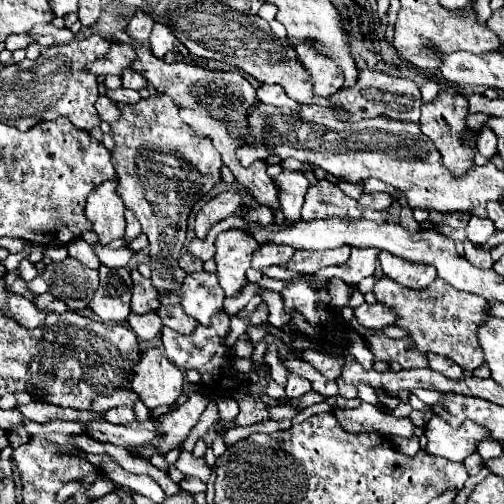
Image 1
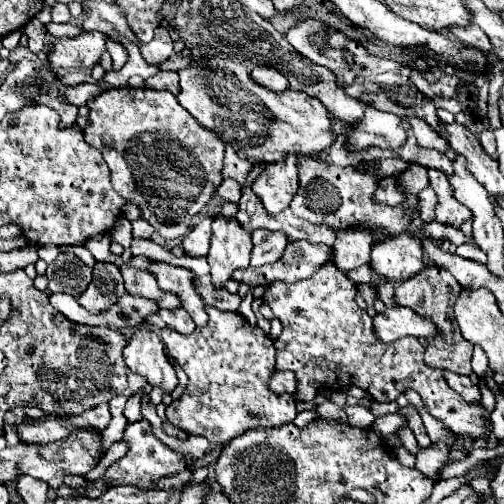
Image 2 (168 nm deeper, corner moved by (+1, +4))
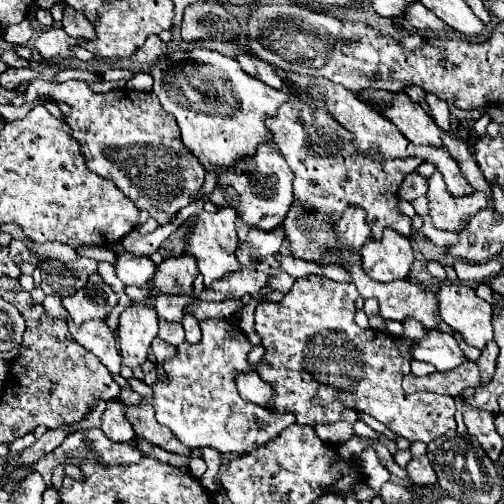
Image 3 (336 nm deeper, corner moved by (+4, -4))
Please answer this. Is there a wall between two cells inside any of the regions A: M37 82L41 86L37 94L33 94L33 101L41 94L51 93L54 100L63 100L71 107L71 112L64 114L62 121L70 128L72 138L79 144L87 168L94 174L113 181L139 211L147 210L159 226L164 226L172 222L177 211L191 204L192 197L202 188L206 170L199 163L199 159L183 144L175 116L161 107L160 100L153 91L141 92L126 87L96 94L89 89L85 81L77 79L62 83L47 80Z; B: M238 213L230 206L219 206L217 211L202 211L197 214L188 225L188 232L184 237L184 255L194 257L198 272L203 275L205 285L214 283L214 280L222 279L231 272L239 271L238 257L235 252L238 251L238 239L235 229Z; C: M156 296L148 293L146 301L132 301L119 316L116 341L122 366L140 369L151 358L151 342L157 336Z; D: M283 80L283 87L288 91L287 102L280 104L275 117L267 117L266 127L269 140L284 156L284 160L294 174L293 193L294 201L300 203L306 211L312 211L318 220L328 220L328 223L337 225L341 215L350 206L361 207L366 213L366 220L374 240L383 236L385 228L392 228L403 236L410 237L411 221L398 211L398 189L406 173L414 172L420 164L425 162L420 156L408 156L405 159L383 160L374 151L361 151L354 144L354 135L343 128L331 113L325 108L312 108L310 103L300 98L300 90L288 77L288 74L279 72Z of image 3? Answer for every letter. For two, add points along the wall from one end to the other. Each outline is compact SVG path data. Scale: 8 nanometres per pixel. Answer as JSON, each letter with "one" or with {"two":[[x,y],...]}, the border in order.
{"A":"one","B":"one","C":"one","D":"one"}

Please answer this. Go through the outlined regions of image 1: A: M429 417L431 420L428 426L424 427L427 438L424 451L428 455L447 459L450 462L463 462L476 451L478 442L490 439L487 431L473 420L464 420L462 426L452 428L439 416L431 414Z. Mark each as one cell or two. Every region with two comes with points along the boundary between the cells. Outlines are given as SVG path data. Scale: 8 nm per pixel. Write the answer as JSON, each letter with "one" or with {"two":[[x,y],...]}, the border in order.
{"A":"one"}

